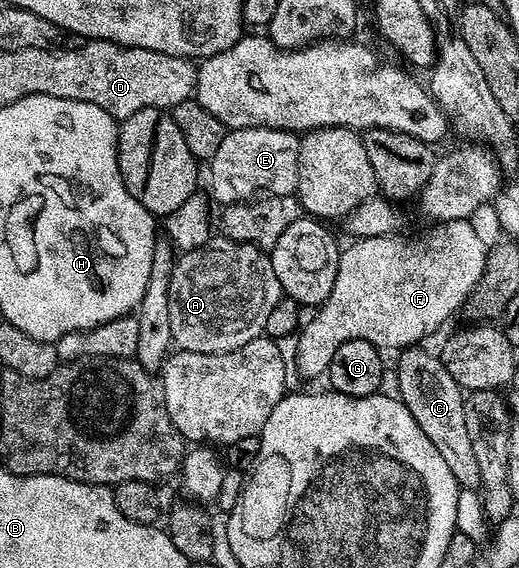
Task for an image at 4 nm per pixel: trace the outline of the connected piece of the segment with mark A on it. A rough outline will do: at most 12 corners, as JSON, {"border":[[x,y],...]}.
{"border":[[211,237],[174,263],[172,343],[232,352],[282,297],[269,253]]}

